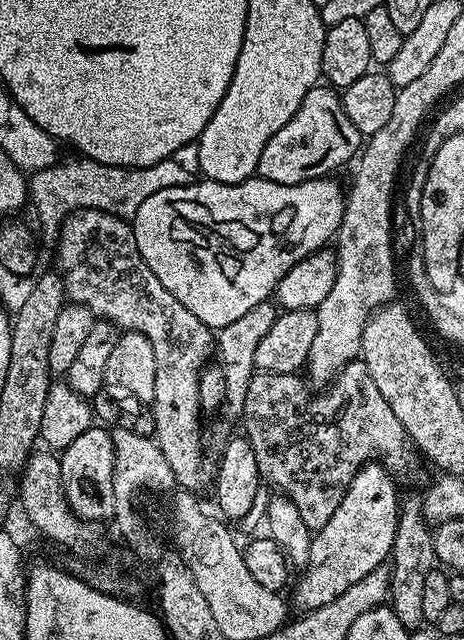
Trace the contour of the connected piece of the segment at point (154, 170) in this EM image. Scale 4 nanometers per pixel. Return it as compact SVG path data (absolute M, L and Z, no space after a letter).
M81 156L74 157L72 161L57 162L50 168L35 170L28 181L29 202L38 215L45 245L55 248L59 242L60 226L64 222L66 212L94 209L130 219L150 195L168 187L190 185L193 181L194 176L178 165L173 158L159 161L148 168L132 169L98 163L97 160Z

